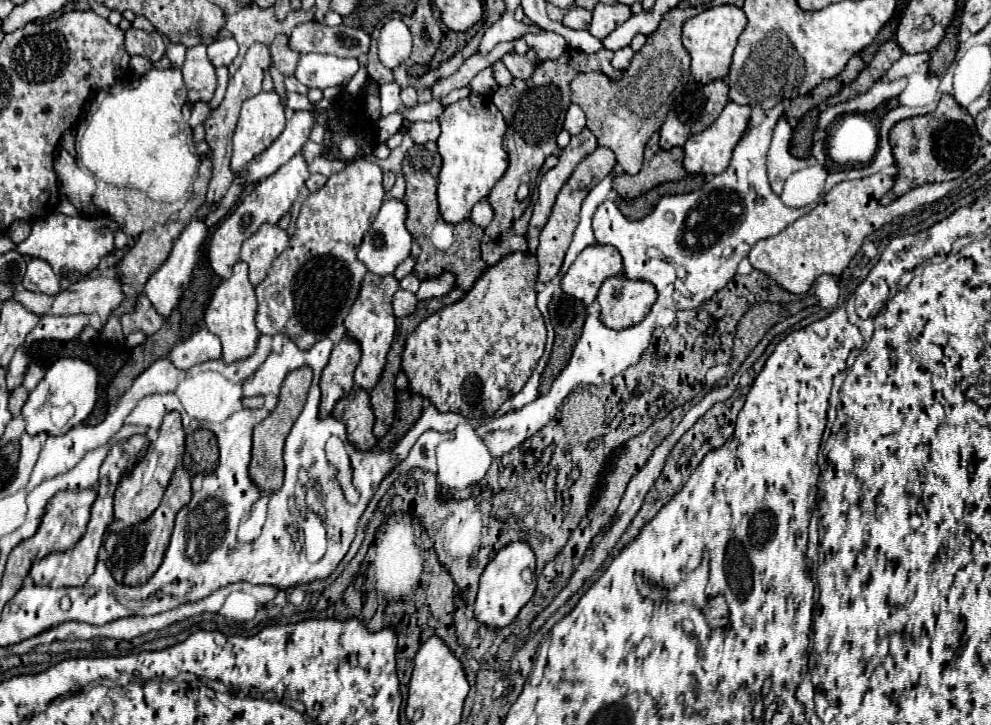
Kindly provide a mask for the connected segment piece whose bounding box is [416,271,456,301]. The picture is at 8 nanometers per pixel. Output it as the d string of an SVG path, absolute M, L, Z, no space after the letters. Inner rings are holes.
M442 273L442 281L440 279L426 279L420 283L420 289L416 293L416 297L422 299L430 299L430 297L442 297L446 293L450 293L456 287L456 277L454 273Z

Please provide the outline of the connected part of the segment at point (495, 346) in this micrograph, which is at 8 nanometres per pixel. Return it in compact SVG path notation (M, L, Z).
M520 251L512 253L488 267L460 301L424 319L408 337L402 355L402 371L410 379L410 389L430 399L442 413L454 411L476 421L492 417L508 397L516 395L524 387L544 353L546 325L540 309L536 307L536 277L536 257Z

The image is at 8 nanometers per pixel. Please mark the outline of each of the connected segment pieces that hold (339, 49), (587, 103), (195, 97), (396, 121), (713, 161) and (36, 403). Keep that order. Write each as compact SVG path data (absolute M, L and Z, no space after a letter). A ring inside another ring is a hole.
M300 23L288 35L288 47L298 53L330 53L336 57L360 57L368 53L370 35L358 27L328 27L322 23Z
M674 7L668 11L660 27L648 35L644 47L634 55L620 81L612 81L598 71L578 73L572 79L572 103L580 105L580 109L586 113L588 129L598 137L602 147L614 151L618 163L628 175L636 175L640 171L646 141L660 131L670 109L670 93L676 84L680 84L682 77L689 76L690 80L691 58L682 45L682 25L702 9L704 7Z
M200 43L186 51L182 75L188 87L188 103L212 99L216 89L216 73L214 73L214 65L206 55L206 45Z
M392 113L388 117L382 117L378 123L376 123L376 129L378 129L378 141L380 143L386 143L388 137L392 137L394 133L400 131L402 127L402 115L400 113Z
M730 101L724 107L724 111L720 113L720 117L708 129L704 129L698 135L692 135L686 141L686 145L684 145L684 153L686 153L684 155L684 169L688 173L700 173L700 175L706 175L706 173L718 175L718 173L726 171L736 143L746 133L746 127L748 127L748 121L750 121L750 113L752 113L750 105L738 105L738 103Z
M58 359L44 375L44 379L38 383L38 387L30 393L22 417L26 419L26 433L28 435L38 435L38 433L48 433L48 435L64 435L68 433L74 425L84 421L96 403L98 397L98 373L96 369L82 361L82 359Z

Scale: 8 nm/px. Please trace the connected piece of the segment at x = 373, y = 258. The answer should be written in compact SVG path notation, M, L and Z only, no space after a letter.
M386 199L380 207L380 213L372 221L370 229L366 231L360 247L358 247L358 259L368 267L368 271L376 275L390 275L394 269L410 255L410 245L412 245L412 235L406 229L406 213L408 207L402 199Z

